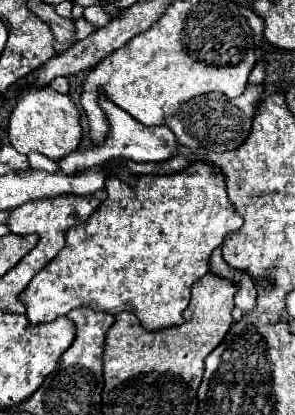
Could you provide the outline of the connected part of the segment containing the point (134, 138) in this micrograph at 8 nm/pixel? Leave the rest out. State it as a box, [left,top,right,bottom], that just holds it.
[58,97,178,173]

